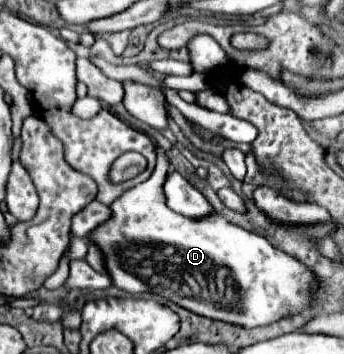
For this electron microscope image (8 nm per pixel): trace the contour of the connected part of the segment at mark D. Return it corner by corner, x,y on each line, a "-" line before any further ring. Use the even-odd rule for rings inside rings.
162,151
162,163
156,165
150,179
126,191
122,197
118,197
110,205
112,219
90,233
90,237
96,243
100,243
100,249
104,249
108,273
118,289
124,289
132,295
154,293
168,301
174,301
176,305
196,315
224,321
242,329
272,325
280,319
300,315
316,307
318,303
316,289
320,281
316,273
300,259
280,251
266,237
226,221
222,215
204,217
202,221
190,221
184,215
172,213
172,209
166,207
164,191
162,191
164,185
162,169
168,167
170,167
170,159

